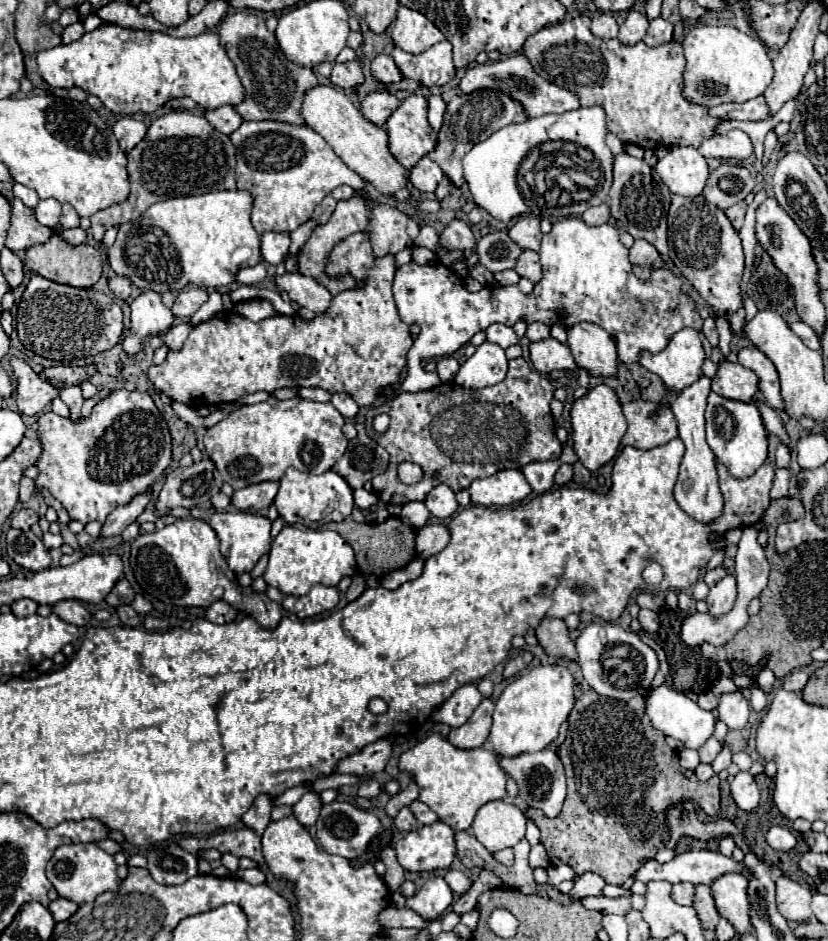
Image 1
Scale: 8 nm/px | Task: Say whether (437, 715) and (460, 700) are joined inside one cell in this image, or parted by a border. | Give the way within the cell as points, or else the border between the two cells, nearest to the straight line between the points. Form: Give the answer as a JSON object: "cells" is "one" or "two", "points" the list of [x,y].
{"cells":"one","points":[[452,701]]}

